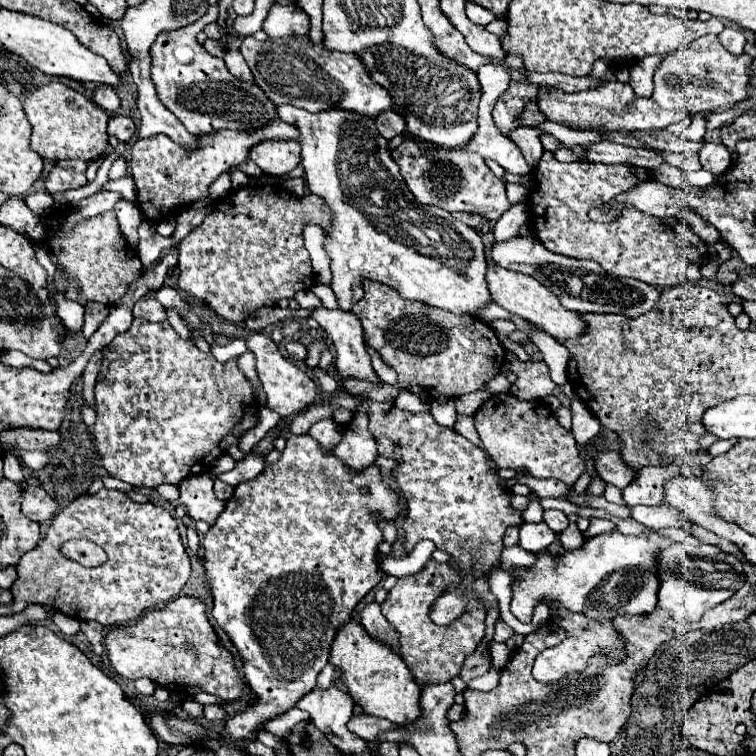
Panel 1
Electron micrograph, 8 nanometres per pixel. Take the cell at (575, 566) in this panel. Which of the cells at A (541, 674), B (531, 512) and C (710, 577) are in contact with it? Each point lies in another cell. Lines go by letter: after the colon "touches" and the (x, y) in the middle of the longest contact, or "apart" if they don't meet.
A: touches (583, 614)
B: apart
C: touches (659, 570)

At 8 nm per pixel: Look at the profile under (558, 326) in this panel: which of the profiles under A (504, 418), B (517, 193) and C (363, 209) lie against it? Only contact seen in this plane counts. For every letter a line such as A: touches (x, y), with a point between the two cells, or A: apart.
A: apart
B: apart
C: touches (487, 284)

